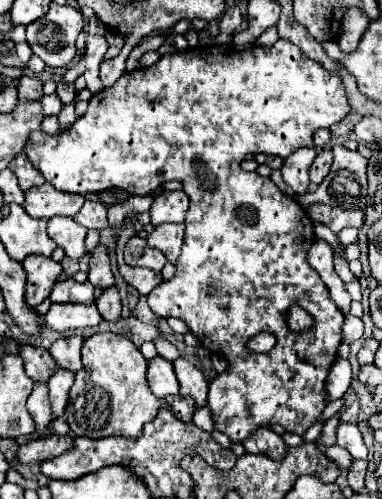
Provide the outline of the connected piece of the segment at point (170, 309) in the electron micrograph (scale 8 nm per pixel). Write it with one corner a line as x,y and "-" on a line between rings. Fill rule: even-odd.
278,39
272,47
236,47
236,45
228,43
228,45
210,45
210,47
190,48
186,51
166,53
152,67
134,69
134,71
122,75
112,87
102,89
100,93
92,95
92,99
88,103
88,111
82,117
78,117
76,123
70,129
64,129
56,135
48,135
44,131
32,131
28,143
24,145
24,153
28,155
30,163
44,175
44,179
48,183
52,183
58,191
66,191
66,193
86,195
86,193
98,193
98,191
104,191
104,189
112,187
112,189
122,189
122,191
132,193
132,195
148,195
166,181
176,179
176,181
184,183
184,191
190,197
192,207
190,207
190,211
186,215
186,221
184,221
186,223
186,235
184,235
182,253
176,261
176,277
170,279
170,281
162,281
158,287
154,287
152,293
148,295
148,305
158,317
164,317
164,319
166,317
178,317
178,319
182,319
208,351
218,351
230,361
230,369
226,373
218,375
210,383
208,407
212,409
216,429
226,433
232,441
244,441
256,427
260,427
260,425
266,427
266,425
274,425
274,423
282,425
282,427
288,427
290,433
304,435
306,429
320,419
322,411
328,405
328,391
324,387
326,387
328,371
330,371
330,367
336,359
336,349
342,341
342,321
344,321
344,315
340,313
340,309
330,301
328,289
326,289
324,281
320,279
320,275
316,275
316,271
312,271
312,267
308,267
306,255
308,255
310,245
314,243
314,225
312,225
310,217
298,205
298,201
294,201
292,197
286,197
268,177
260,177
258,173
242,171
240,163
246,157
246,153
268,153
268,155
288,157
290,153
294,153
300,147
312,147
314,145
312,143
314,131
318,131
320,127
330,127
332,123
338,123
348,113
350,113
350,105
348,105
348,99
346,99
344,85
342,85
340,77
328,73
318,63
308,59
290,41
-
294,303
298,303
302,309
306,309
310,315
314,315
316,327
312,327
306,333
292,333
288,329
286,315
288,315
288,309
-
260,331
268,331
268,333
276,335
276,345
268,355
252,355
252,353
246,351
244,343

